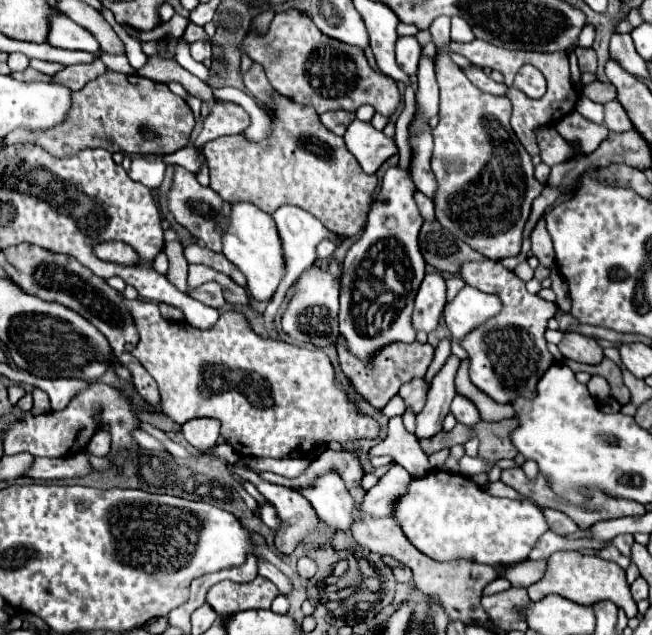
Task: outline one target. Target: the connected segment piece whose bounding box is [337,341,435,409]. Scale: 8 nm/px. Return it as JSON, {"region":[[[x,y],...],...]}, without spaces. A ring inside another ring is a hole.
{"region":[[[417,341],[411,345],[389,345],[387,349],[383,349],[383,353],[379,353],[379,357],[375,357],[375,365],[363,365],[363,361],[359,361],[357,357],[351,357],[351,353],[347,353],[347,349],[343,349],[343,345],[339,343],[337,343],[337,353],[339,353],[339,365],[345,377],[349,379],[349,383],[353,385],[355,393],[359,393],[375,409],[383,409],[399,393],[401,385],[413,381],[415,377],[425,375],[427,367],[433,361],[435,351],[429,343],[421,345]]]}

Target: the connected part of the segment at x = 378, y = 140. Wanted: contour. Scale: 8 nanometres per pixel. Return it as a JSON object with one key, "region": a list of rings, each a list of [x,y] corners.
{"region":[[[357,119],[349,125],[343,139],[347,143],[347,149],[369,175],[373,175],[389,157],[399,153],[395,137],[385,137],[383,131],[377,131],[371,123]]]}

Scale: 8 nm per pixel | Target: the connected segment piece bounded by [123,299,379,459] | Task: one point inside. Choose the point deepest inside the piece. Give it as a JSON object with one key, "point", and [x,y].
{"point":[270,397]}

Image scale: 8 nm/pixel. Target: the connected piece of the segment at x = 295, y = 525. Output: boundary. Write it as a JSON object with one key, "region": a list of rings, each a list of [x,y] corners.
{"region":[[[229,467],[231,473],[239,475],[241,479],[253,483],[257,491],[277,509],[279,527],[275,531],[275,547],[281,555],[291,555],[297,543],[307,535],[315,531],[317,515],[311,509],[311,503],[307,499],[299,497],[299,493],[273,485],[269,481],[263,481],[259,475],[255,475],[247,467]]]}

